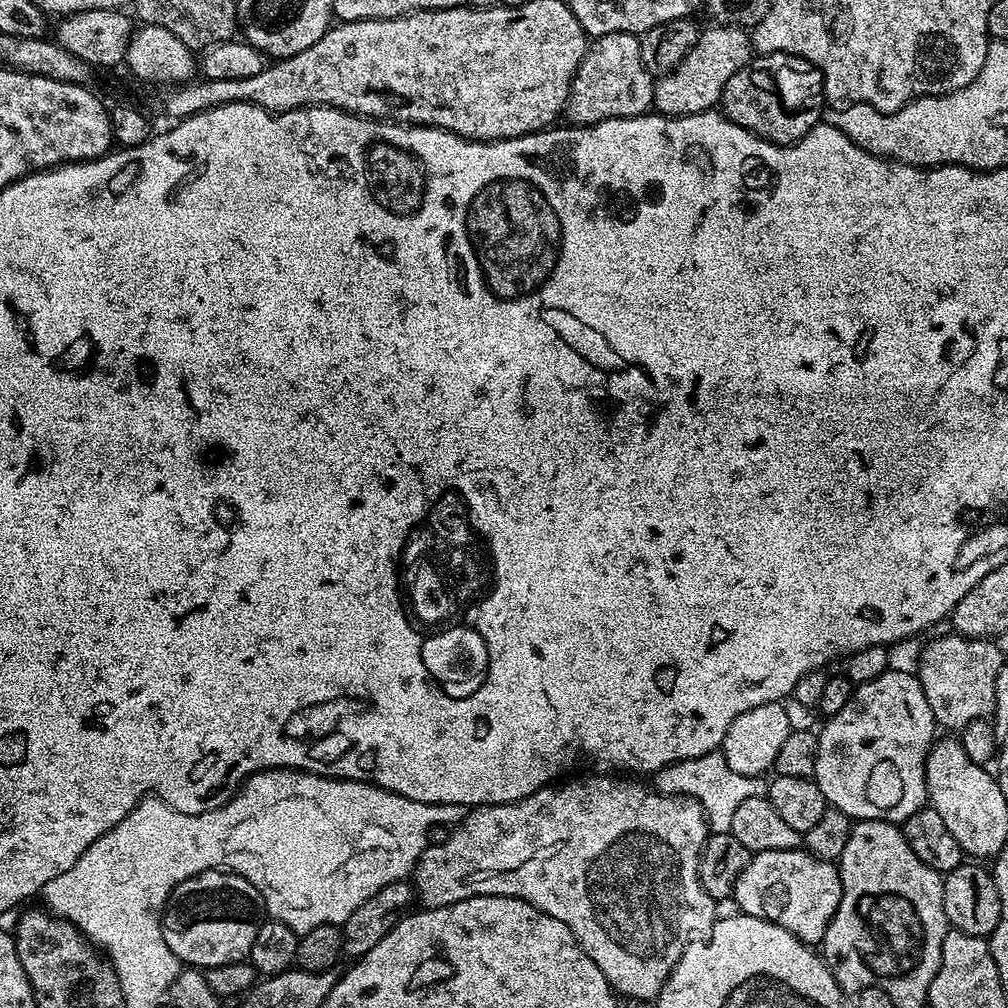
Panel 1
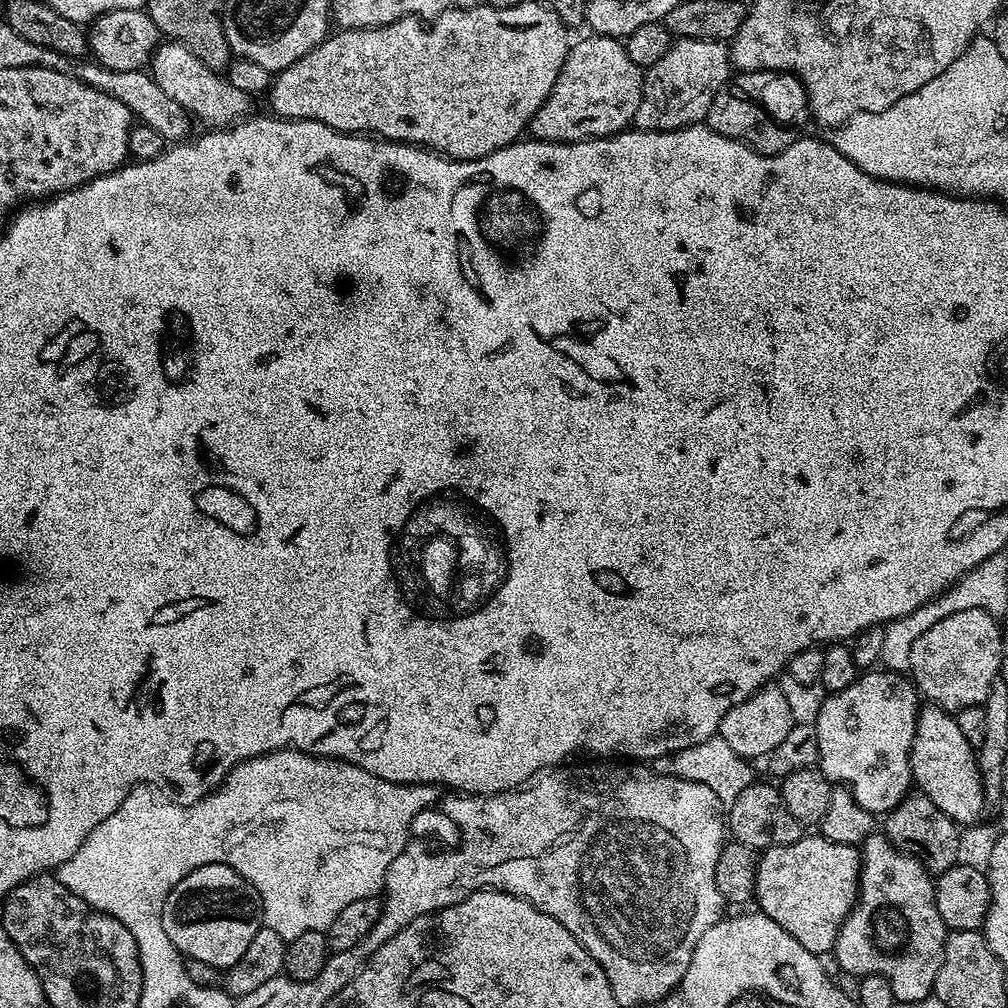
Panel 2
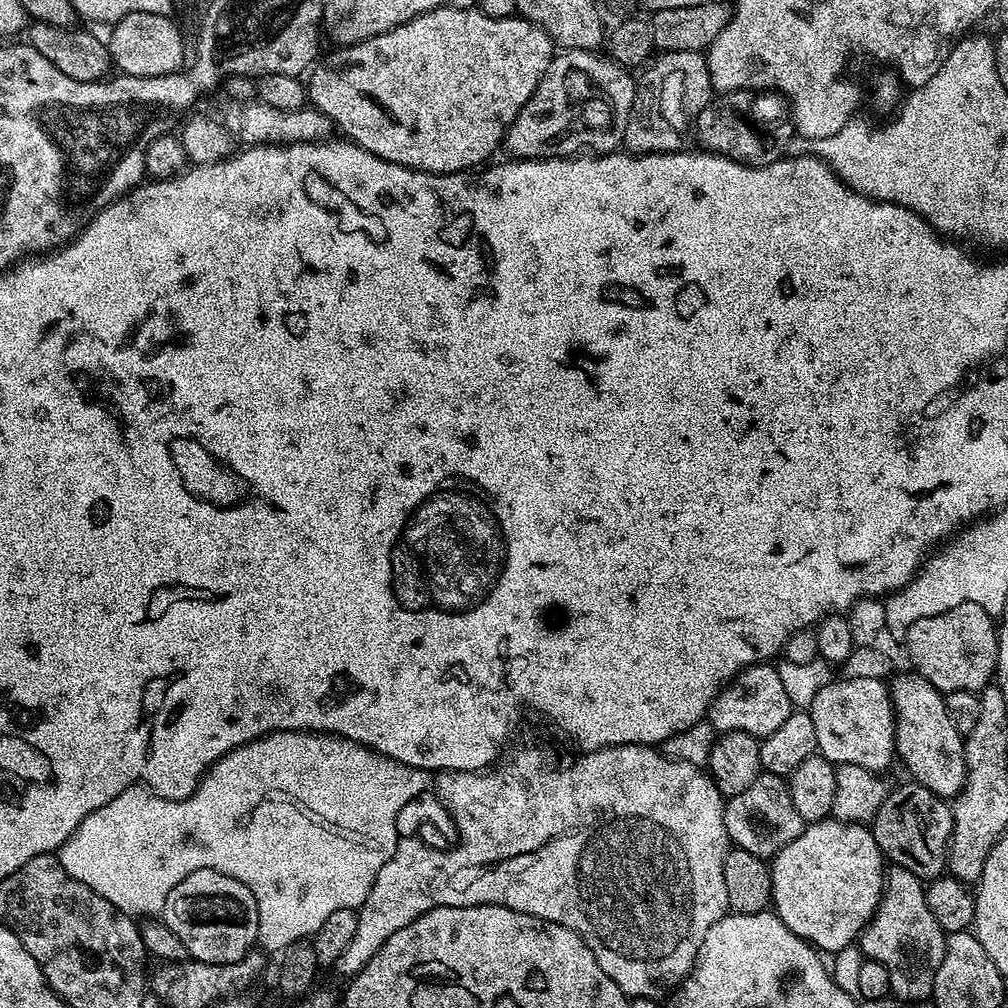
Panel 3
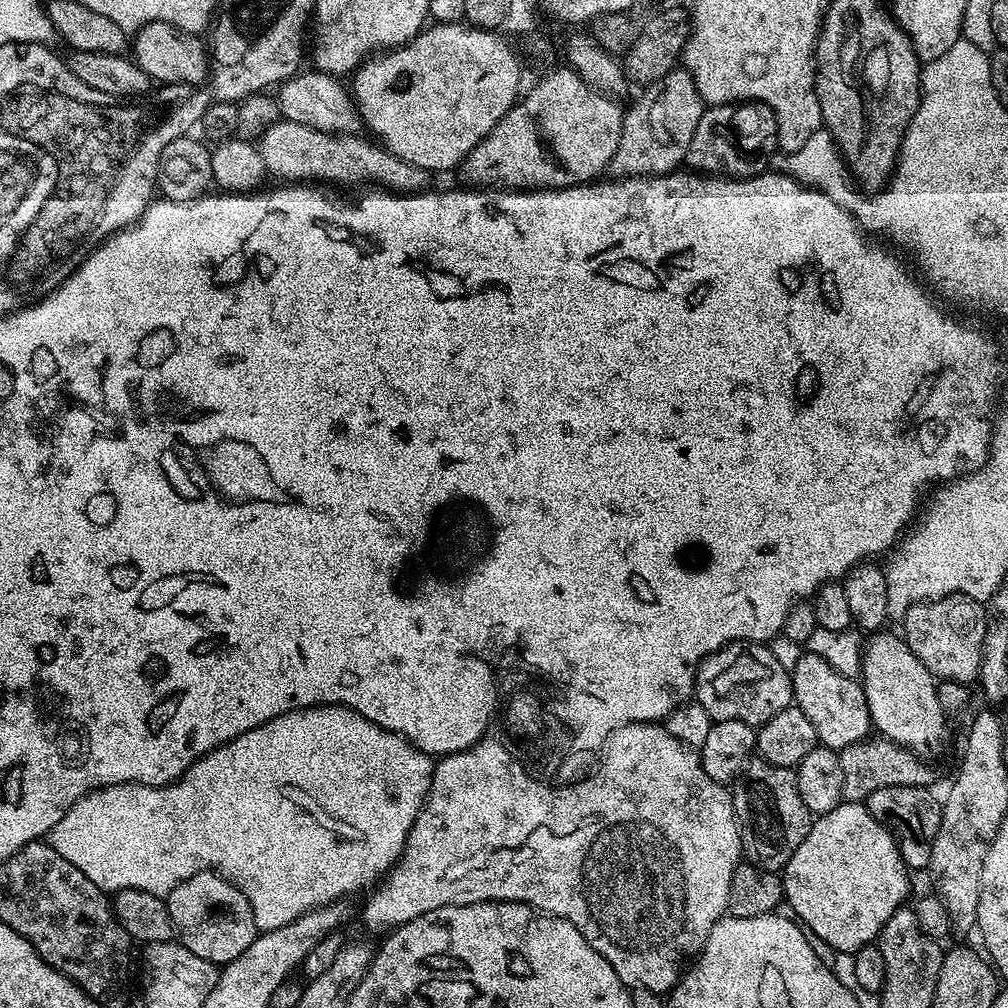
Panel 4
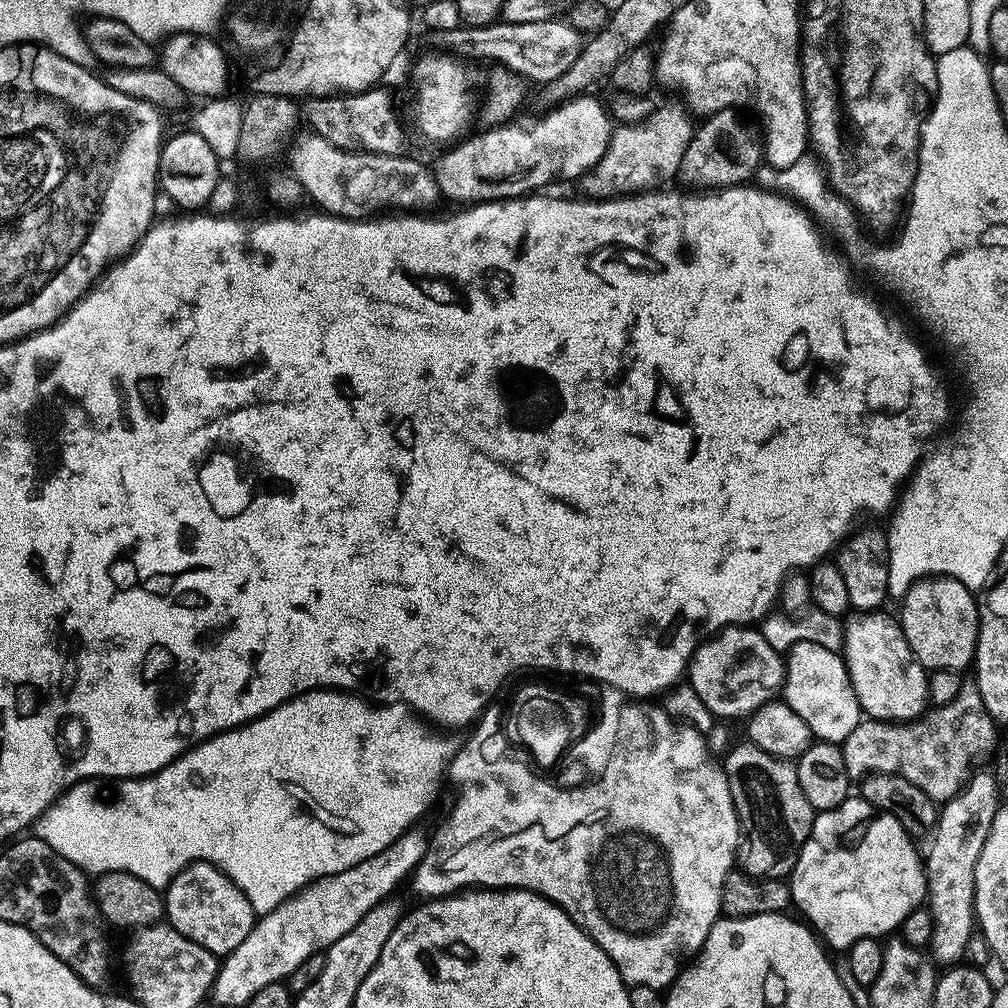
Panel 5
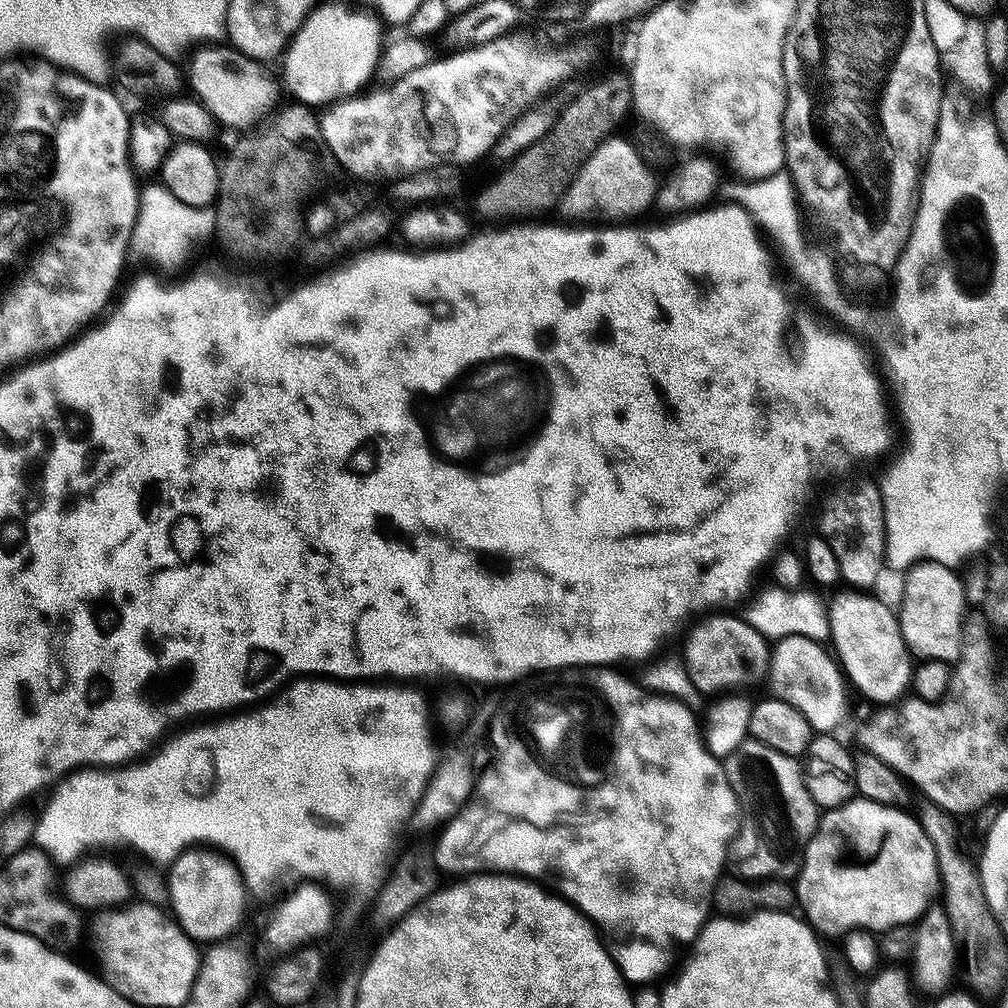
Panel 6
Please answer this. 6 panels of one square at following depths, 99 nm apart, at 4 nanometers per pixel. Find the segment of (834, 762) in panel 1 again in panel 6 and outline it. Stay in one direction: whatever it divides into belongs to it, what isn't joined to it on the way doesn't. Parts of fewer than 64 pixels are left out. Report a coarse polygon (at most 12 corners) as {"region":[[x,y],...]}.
{"region":[[808,637],[777,639],[767,691],[816,734],[848,712],[833,653]]}

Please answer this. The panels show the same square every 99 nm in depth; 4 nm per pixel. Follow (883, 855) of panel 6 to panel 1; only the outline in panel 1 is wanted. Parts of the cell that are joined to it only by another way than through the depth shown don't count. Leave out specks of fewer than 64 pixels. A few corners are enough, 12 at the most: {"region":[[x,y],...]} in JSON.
{"region":[[803,847],[762,850],[738,874],[741,913],[823,941],[840,869]]}

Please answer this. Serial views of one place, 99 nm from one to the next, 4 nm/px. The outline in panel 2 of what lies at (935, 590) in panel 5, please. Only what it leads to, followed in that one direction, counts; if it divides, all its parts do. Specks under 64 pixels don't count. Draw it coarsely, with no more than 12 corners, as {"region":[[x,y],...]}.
{"region":[[962,610],[910,646],[910,679],[953,714],[983,706],[1006,642]]}

